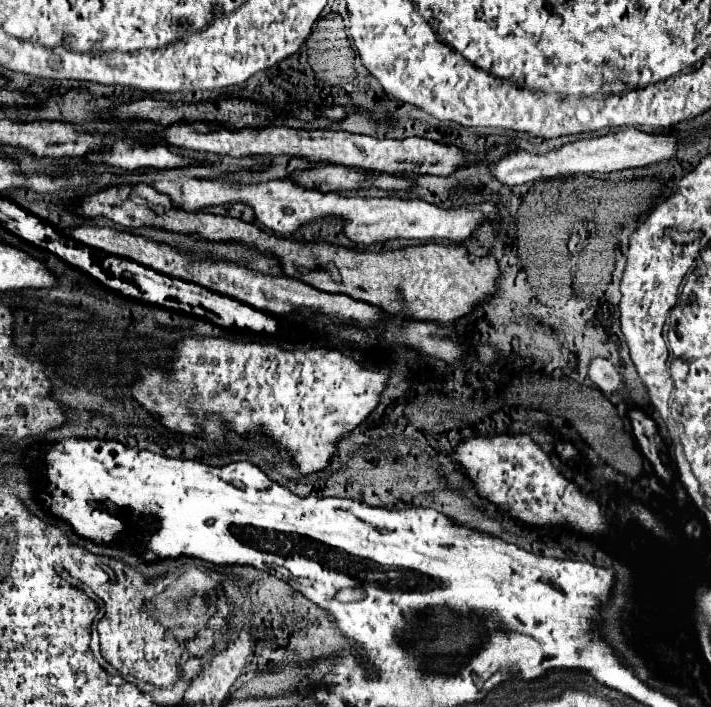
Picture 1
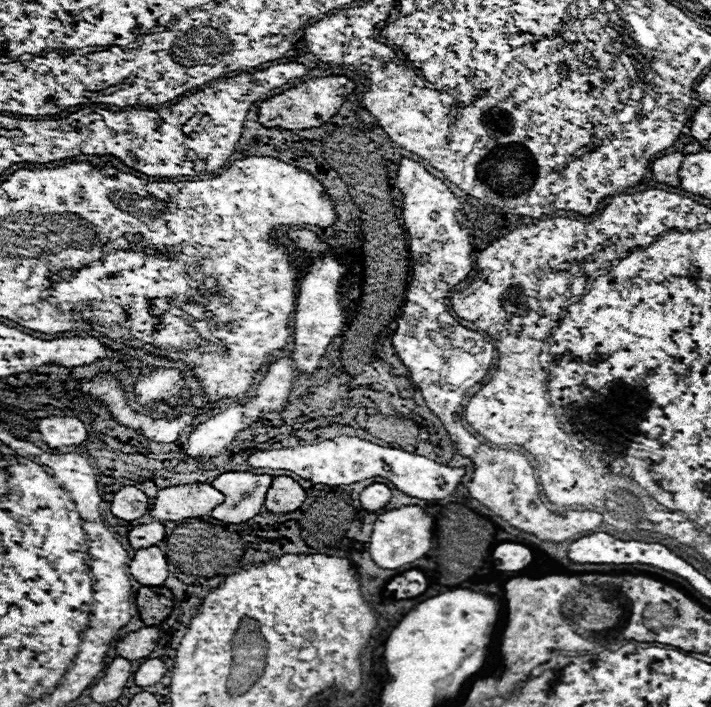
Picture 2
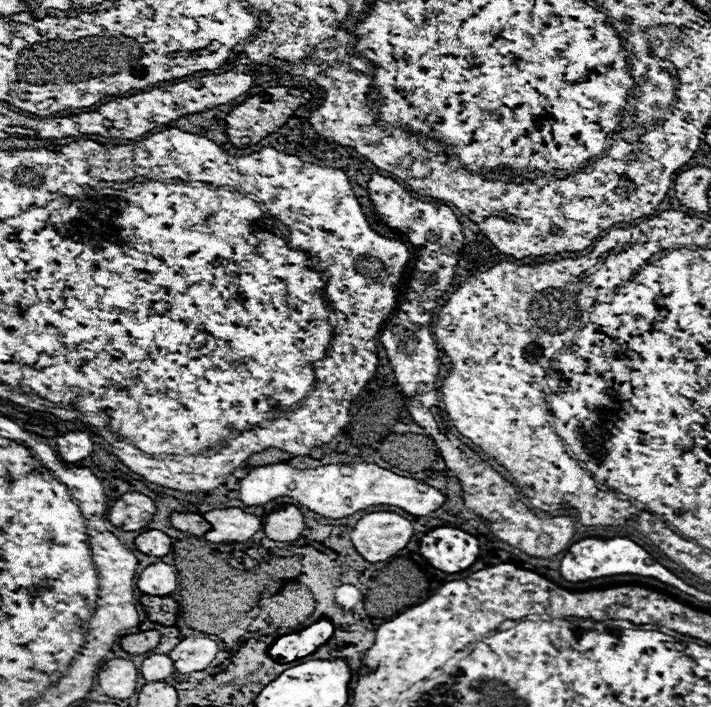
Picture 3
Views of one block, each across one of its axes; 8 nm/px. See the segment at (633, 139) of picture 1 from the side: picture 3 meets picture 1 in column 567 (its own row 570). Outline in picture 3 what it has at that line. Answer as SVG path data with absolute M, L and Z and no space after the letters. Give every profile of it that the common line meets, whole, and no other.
M164 562L150 564L140 574L138 588L150 596L168 596L176 590L176 570Z

